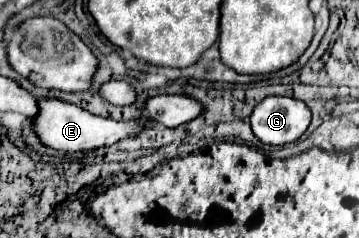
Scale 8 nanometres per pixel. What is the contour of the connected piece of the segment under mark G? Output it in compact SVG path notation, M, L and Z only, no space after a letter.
M268 96L250 114L254 136L266 144L288 144L298 140L310 124L310 108L296 98Z

